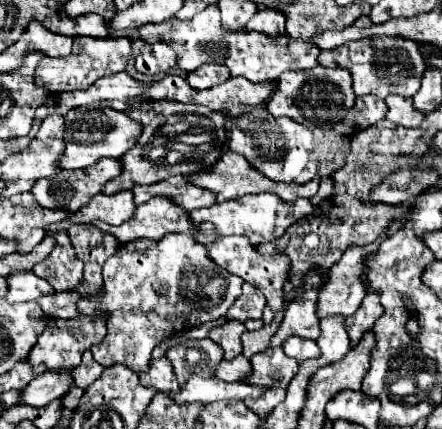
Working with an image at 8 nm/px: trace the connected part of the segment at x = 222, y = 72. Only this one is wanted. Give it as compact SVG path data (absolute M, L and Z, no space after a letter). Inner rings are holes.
M203 64L196 72L192 72L186 80L194 90L206 90L220 82L226 82L230 78L230 71L227 66L220 64Z

